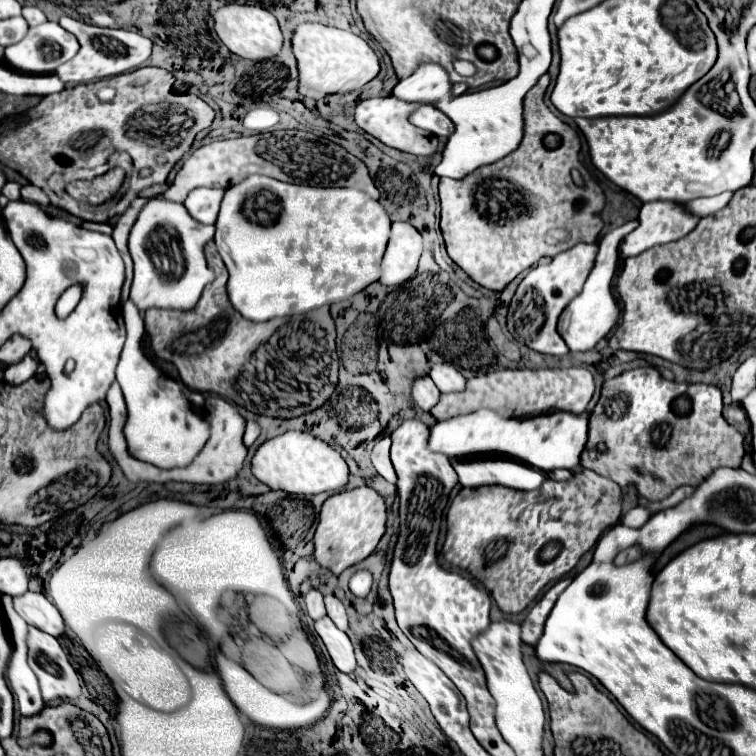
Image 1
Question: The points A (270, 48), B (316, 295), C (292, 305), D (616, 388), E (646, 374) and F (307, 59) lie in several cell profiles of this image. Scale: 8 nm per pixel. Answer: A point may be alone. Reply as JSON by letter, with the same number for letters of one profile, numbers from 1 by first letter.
{"A":1,"B":2,"C":2,"D":3,"E":3,"F":4}

